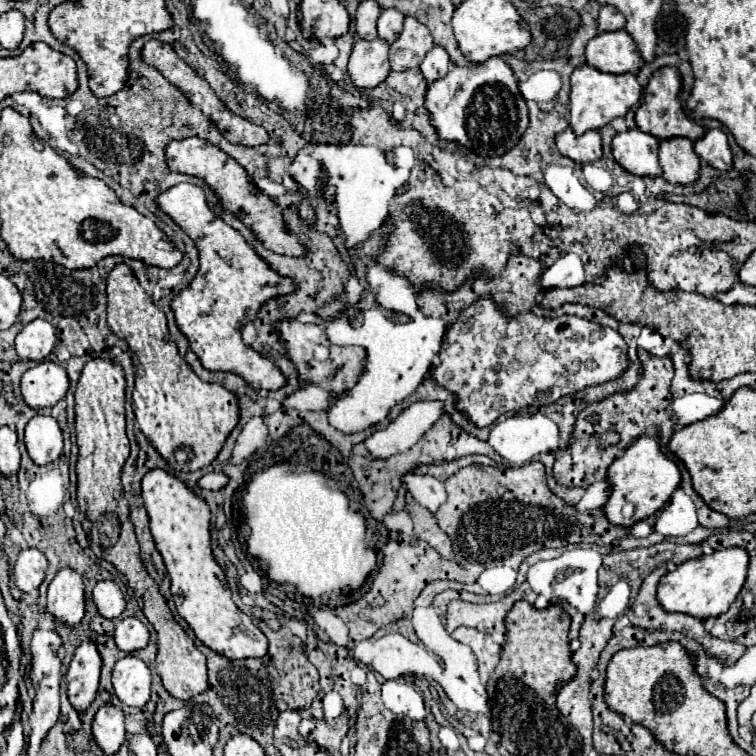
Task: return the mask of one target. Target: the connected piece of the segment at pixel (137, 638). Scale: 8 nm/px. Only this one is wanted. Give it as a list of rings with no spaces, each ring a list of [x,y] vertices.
[[[124,618],[116,624],[116,646],[130,654],[130,652],[136,652],[136,650],[142,650],[146,644],[148,644],[148,628],[138,620],[138,618]]]

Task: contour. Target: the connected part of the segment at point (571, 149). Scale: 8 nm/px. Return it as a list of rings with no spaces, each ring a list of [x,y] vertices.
[[[566,128],[556,136],[556,146],[562,156],[578,162],[588,164],[602,158],[602,138],[598,130],[588,130],[582,136],[576,136],[572,128]]]

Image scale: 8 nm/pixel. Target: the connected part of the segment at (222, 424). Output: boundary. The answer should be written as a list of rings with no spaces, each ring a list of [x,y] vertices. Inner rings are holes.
[[[116,264],[106,278],[106,322],[108,328],[122,340],[126,340],[134,368],[136,368],[136,382],[132,392],[132,408],[134,408],[134,426],[148,438],[148,442],[156,448],[156,452],[176,470],[176,472],[194,472],[200,470],[218,456],[226,436],[232,432],[238,420],[236,396],[228,392],[220,384],[208,384],[200,380],[192,368],[188,368],[186,360],[178,354],[176,344],[164,342],[164,334],[168,332],[164,314],[152,304],[150,296],[144,292],[136,276],[126,264]]]

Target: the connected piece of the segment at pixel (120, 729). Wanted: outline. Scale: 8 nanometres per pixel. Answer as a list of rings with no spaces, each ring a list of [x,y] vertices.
[[[112,704],[98,708],[92,720],[92,738],[104,754],[116,754],[126,740],[124,730],[124,712]]]

